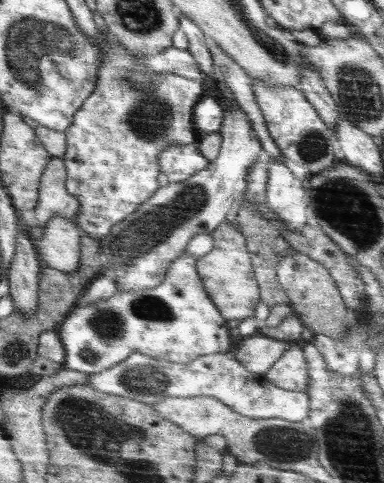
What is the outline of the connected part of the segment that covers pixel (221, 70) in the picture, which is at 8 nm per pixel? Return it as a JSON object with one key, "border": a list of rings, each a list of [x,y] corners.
{"border":[[[209,42],[209,51],[213,63],[218,70],[218,83],[223,82],[225,88],[233,94],[237,105],[245,112],[250,121],[253,136],[262,145],[265,158],[283,158],[281,148],[274,142],[267,129],[267,122],[254,96],[254,89],[251,78],[245,70],[236,64],[232,57],[224,52],[214,42]]]}

